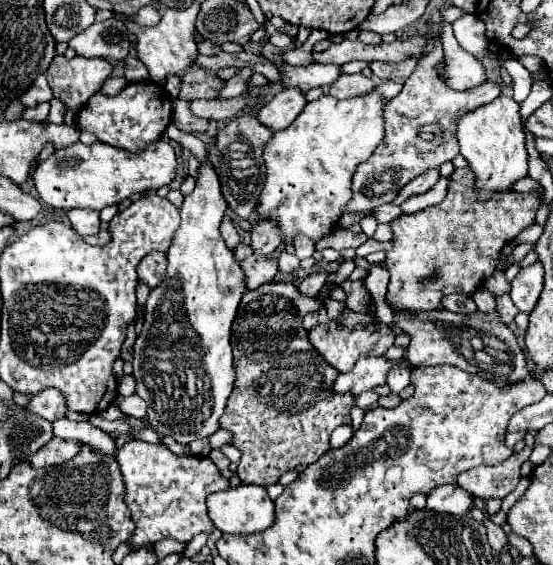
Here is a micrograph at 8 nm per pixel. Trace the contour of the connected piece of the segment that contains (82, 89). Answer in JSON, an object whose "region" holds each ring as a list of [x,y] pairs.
{"region":[[[55,56],[47,70],[47,82],[55,98],[75,110],[79,110],[109,76],[111,64],[105,58],[75,56],[67,60],[65,56]]]}

